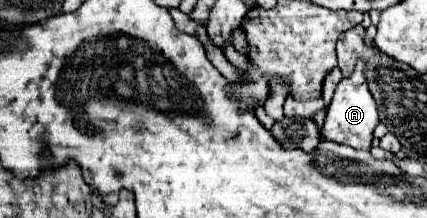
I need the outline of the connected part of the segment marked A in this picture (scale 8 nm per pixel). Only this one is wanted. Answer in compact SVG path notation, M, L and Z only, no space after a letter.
M360 60L356 64L356 70L350 78L344 78L338 86L336 92L330 100L330 106L326 110L326 120L324 120L324 128L322 128L322 138L324 140L332 140L338 144L346 144L352 146L356 150L370 150L372 144L372 132L378 124L378 108L376 102L368 90L366 78L364 78L364 62Z

